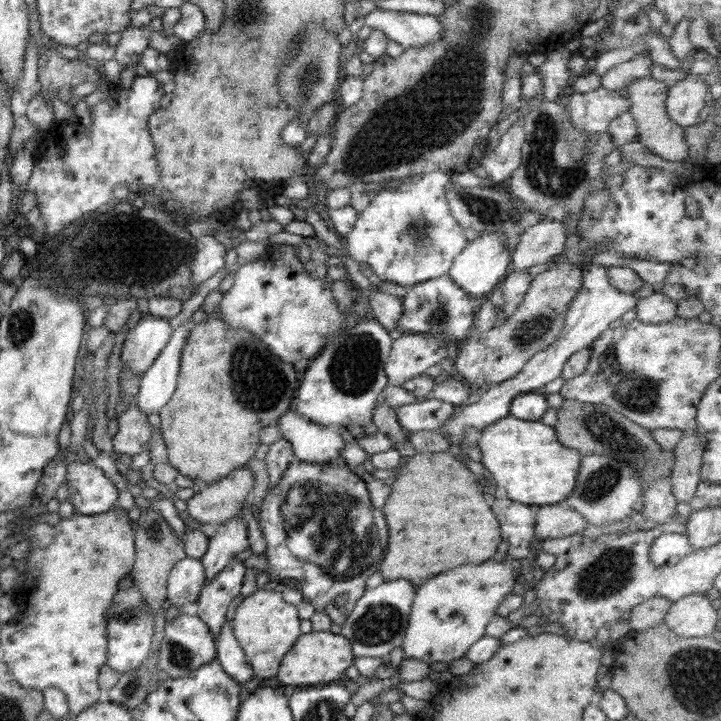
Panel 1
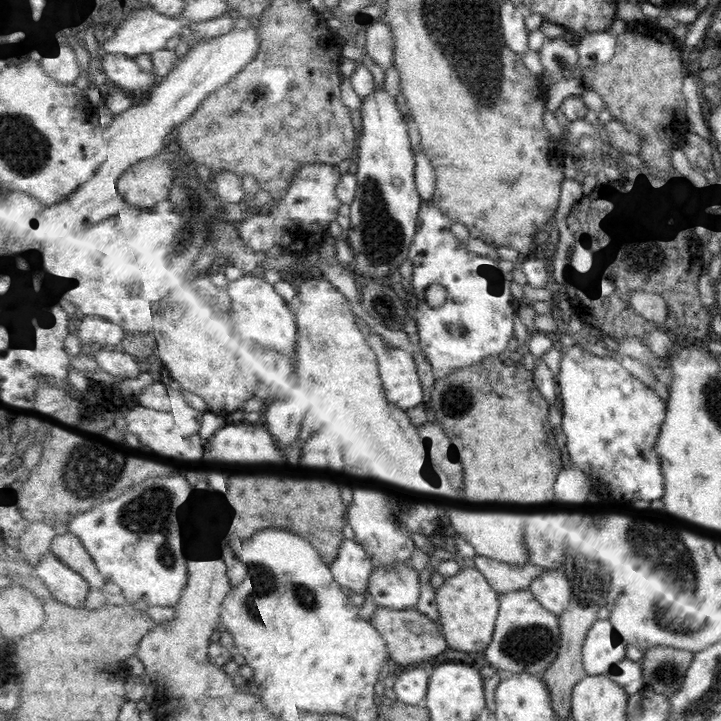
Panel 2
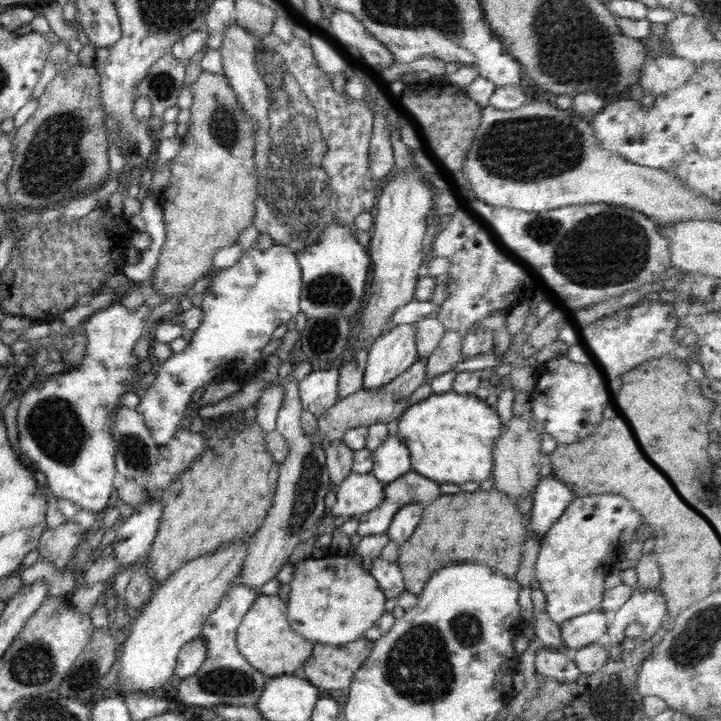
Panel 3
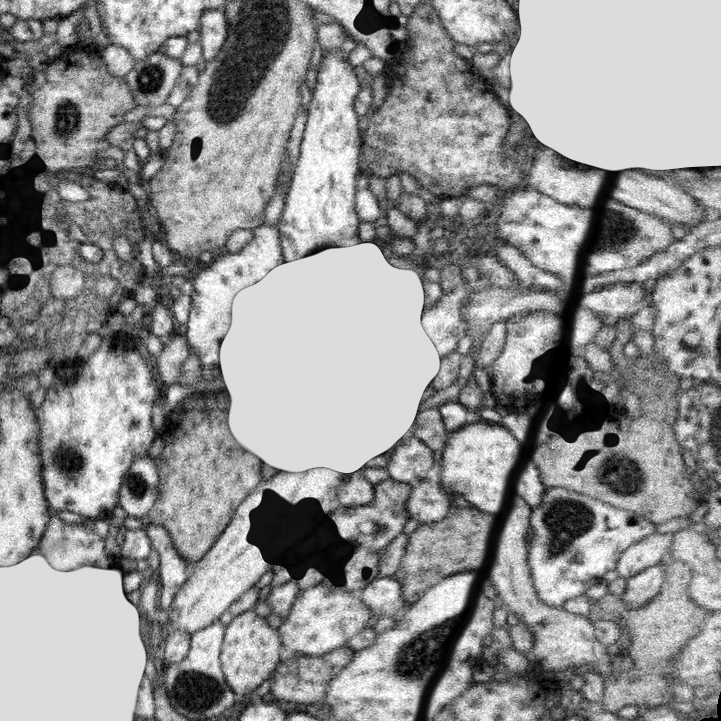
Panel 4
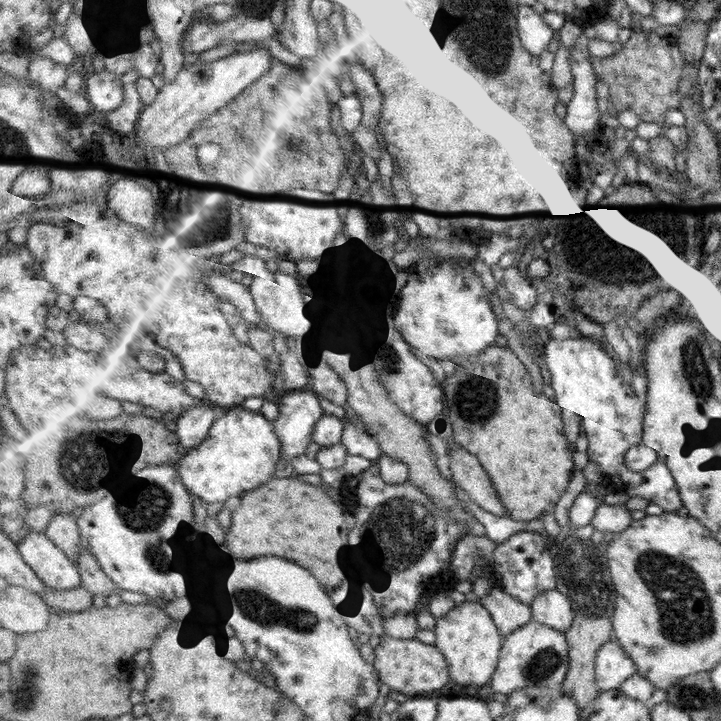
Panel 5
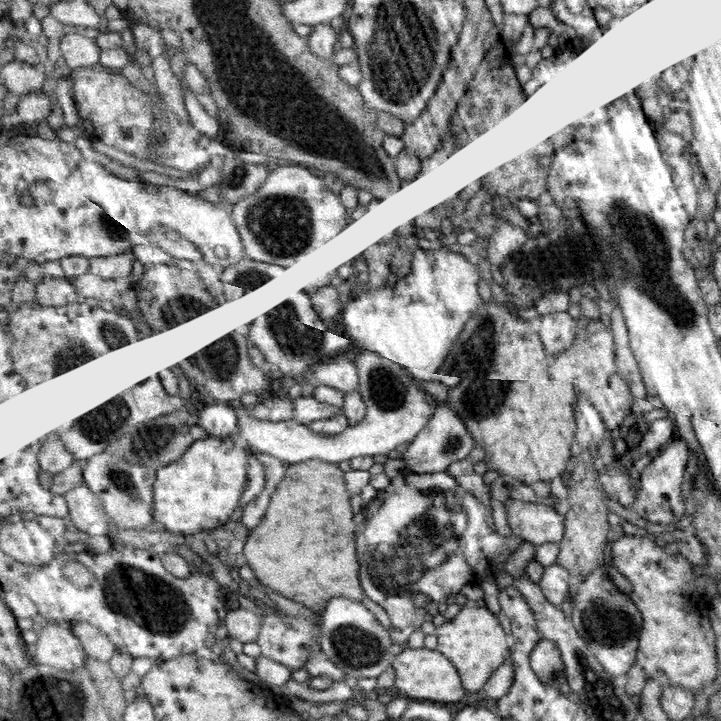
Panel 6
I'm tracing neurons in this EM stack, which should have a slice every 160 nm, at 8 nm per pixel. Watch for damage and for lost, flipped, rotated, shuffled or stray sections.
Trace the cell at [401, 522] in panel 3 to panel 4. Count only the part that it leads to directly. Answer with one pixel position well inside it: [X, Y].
[426, 503]

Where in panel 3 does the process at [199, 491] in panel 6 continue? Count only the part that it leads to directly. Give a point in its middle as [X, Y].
[448, 439]

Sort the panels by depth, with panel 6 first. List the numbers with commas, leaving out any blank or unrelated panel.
6, 1, 5, 2, 4, 3

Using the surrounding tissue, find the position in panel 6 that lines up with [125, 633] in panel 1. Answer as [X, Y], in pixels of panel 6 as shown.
[613, 646]

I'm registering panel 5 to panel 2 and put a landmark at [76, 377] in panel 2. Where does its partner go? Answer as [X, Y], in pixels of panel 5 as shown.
[64, 359]

